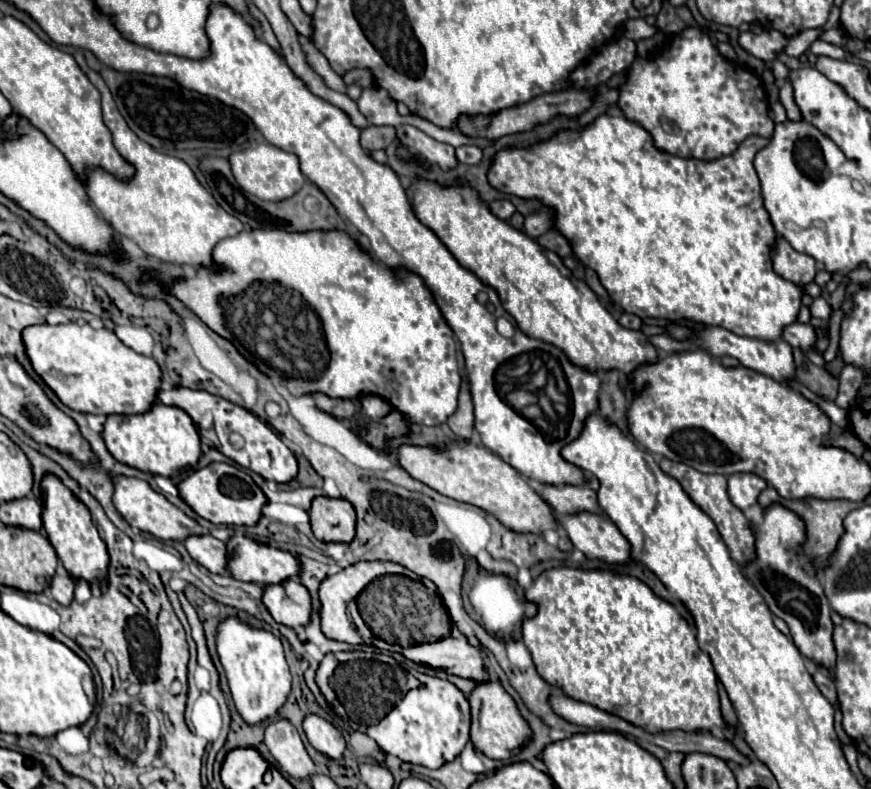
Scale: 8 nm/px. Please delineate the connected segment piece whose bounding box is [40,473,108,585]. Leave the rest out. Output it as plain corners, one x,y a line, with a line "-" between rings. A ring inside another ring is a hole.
52,473
44,475
42,483
42,495
44,495
44,507
42,507
42,521
44,529
48,533
48,539
52,547
58,553
58,559
66,567
66,571
74,577
82,577
88,583
98,579
102,585
106,585
106,567
108,567
108,553
102,537
98,535
96,525
92,523
88,507

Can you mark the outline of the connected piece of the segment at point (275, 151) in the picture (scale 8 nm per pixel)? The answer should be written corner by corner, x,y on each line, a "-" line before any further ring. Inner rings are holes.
260,143
256,147
236,151
228,157
228,161
230,161
232,175
234,175
236,183
244,191
248,191
248,193
252,193
252,195
256,195
258,199
264,199
264,201
286,199
286,197
294,195
296,191
300,191
300,187
304,185
304,175
298,169
298,157
294,153
282,151
282,149
268,145
268,143

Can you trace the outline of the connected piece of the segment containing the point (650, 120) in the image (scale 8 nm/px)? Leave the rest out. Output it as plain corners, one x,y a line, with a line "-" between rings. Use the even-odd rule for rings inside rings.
698,27
676,33
654,57
636,57
618,91
622,115
642,125
660,151
676,157
720,159
732,155
746,137
770,137
774,131
762,81
724,59

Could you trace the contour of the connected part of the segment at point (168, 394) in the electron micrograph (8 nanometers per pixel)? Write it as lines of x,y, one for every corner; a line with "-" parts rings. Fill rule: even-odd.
172,387
168,391
160,389
158,401
164,405
174,405
174,407
184,409
192,417
198,429
214,427
220,441
218,451
226,455
228,459
232,459
234,463
238,463
240,467
250,469
262,475
266,481
274,481
274,483
288,483
296,477
298,461
294,453
278,439
278,435
262,419
258,419
248,409
236,403
230,403
218,395
210,395
208,391
194,391
188,387

